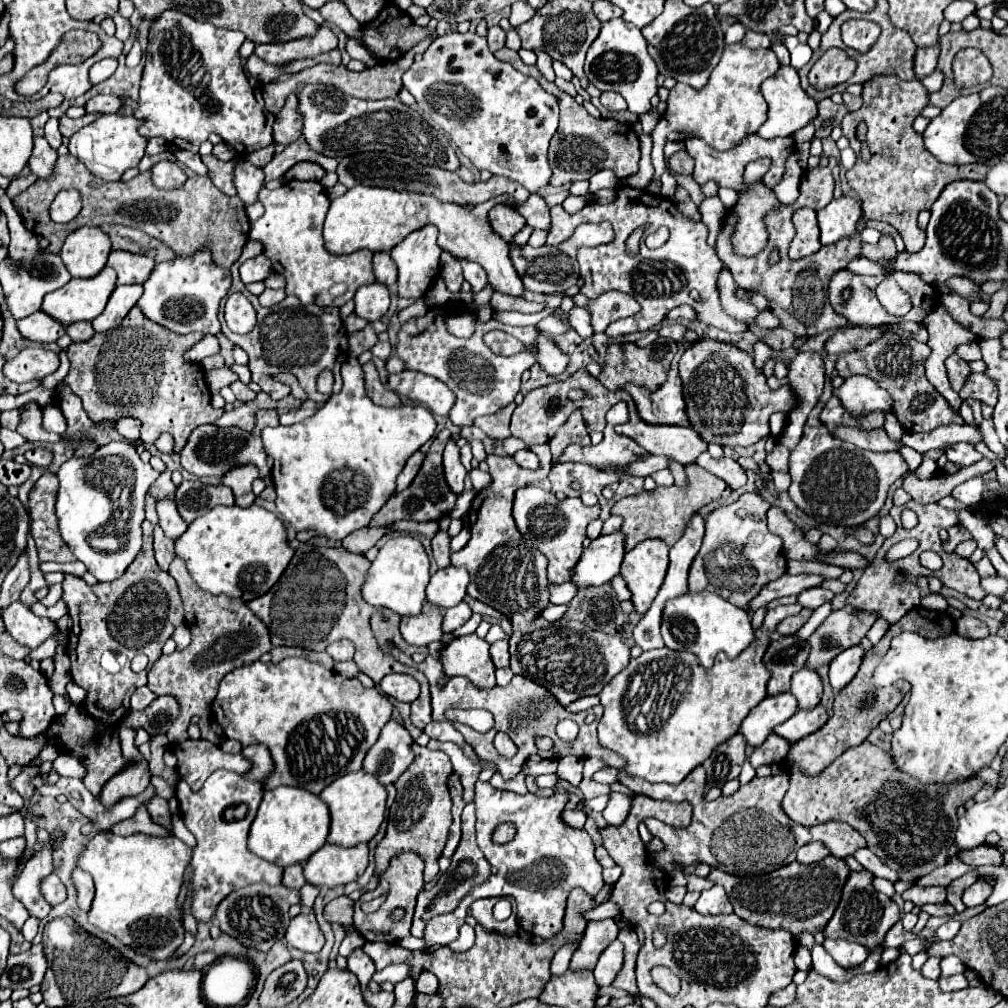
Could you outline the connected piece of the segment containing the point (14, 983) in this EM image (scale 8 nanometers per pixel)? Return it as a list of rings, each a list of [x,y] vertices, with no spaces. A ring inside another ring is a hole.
[[[33,944],[27,952],[11,954],[1,976],[1,988],[31,988],[39,986],[47,970],[43,944]]]

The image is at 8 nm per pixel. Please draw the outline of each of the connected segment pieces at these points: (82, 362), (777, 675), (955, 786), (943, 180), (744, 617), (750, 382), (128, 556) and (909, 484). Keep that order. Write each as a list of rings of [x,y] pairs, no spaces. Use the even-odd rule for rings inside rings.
[[[133,306],[131,312],[123,318],[123,322],[107,332],[95,334],[87,342],[73,342],[69,346],[69,360],[71,360],[71,370],[67,378],[63,380],[65,386],[71,388],[75,396],[83,400],[83,408],[87,416],[93,422],[101,420],[119,420],[123,416],[131,416],[141,420],[141,440],[143,442],[155,442],[159,434],[169,432],[175,436],[175,448],[173,452],[179,454],[183,446],[187,444],[189,434],[201,426],[215,422],[223,410],[215,410],[211,406],[211,392],[203,380],[203,368],[195,362],[185,362],[183,354],[197,344],[203,338],[201,332],[193,334],[175,334],[155,322],[151,322],[139,306]]]
[[[781,636],[773,640],[765,652],[765,664],[773,672],[767,694],[781,694],[791,688],[791,676],[801,670],[809,656],[809,642],[797,636]]]
[[[863,742],[845,750],[821,774],[807,776],[797,766],[787,766],[789,792],[783,810],[801,826],[815,826],[827,820],[851,824],[883,864],[893,868],[901,880],[915,882],[945,864],[947,848],[955,840],[957,808],[985,786],[981,778],[951,784],[921,784],[917,778],[893,766],[889,752]]]
[[[877,76],[869,80],[863,86],[863,106],[857,112],[849,112],[843,122],[843,134],[853,134],[853,150],[857,154],[857,162],[849,170],[852,174],[852,190],[863,202],[865,218],[867,220],[883,220],[891,222],[891,226],[897,228],[901,234],[907,252],[919,252],[925,244],[925,234],[917,228],[917,216],[921,210],[929,210],[931,204],[939,198],[943,188],[955,180],[985,180],[987,176],[987,166],[985,164],[963,164],[963,166],[949,166],[939,162],[923,144],[923,136],[913,130],[913,120],[921,114],[921,110],[929,104],[929,92],[919,80],[901,80],[897,76]],[[865,122],[867,124],[867,148],[871,152],[869,160],[863,160],[861,154],[861,140],[857,138],[857,126]]]
[[[687,592],[683,596],[667,600],[663,608],[661,636],[667,648],[693,652],[695,656],[699,656],[705,668],[713,666],[713,660],[719,652],[725,652],[729,658],[739,656],[755,638],[749,614],[741,612],[741,608],[711,592]]]
[[[697,338],[689,344],[679,362],[683,392],[691,426],[709,444],[719,446],[751,446],[769,432],[769,416],[773,412],[788,413],[795,408],[797,398],[789,384],[779,390],[769,390],[765,376],[755,370],[749,352],[731,342],[713,338]]]
[[[111,442],[101,446],[89,458],[71,458],[59,468],[57,476],[61,482],[57,494],[57,516],[65,544],[99,582],[117,580],[141,550],[145,492],[159,478],[159,472],[153,470],[151,464],[143,462],[131,444]],[[103,536],[115,536],[119,548],[115,552],[107,552],[91,544],[93,538]]]
[[[983,458],[981,462],[977,462],[977,464],[969,466],[969,468],[963,468],[961,472],[949,474],[949,476],[937,474],[937,476],[933,476],[933,478],[923,480],[923,478],[917,478],[917,476],[911,472],[911,474],[907,474],[905,480],[903,480],[903,490],[909,492],[911,498],[913,498],[915,502],[919,502],[919,504],[939,502],[941,498],[949,496],[951,490],[953,490],[957,484],[961,484],[961,482],[977,476],[977,474],[987,474],[987,472],[991,472],[991,470],[993,470],[993,462],[987,460],[987,458]]]

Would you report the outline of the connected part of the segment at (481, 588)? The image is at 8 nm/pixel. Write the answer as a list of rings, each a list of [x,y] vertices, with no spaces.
[[[547,443],[538,447],[539,452],[542,448],[542,454],[539,453],[540,467],[533,471],[521,468],[511,456],[491,454],[487,458],[491,484],[475,496],[469,512],[471,540],[463,550],[451,554],[451,564],[467,568],[471,574],[467,588],[471,598],[493,606],[511,620],[513,634],[509,638],[509,654],[513,674],[537,680],[537,684],[553,692],[563,706],[569,706],[583,696],[599,694],[601,688],[629,664],[629,646],[623,640],[591,630],[581,622],[547,622],[541,618],[543,608],[549,604],[551,582],[547,578],[547,560],[541,552],[537,552],[537,548],[533,548],[533,544],[523,540],[511,516],[515,492],[549,475],[552,460],[550,447]]]

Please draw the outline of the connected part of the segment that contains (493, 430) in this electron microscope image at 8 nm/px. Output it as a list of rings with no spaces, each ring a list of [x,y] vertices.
[[[515,402],[509,404],[507,408],[503,408],[501,412],[495,412],[491,416],[481,416],[481,418],[473,420],[473,426],[479,426],[493,440],[505,440],[505,438],[511,436],[509,420],[511,420],[513,410],[515,410]]]

